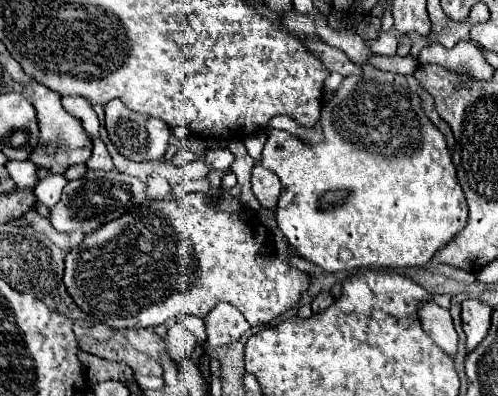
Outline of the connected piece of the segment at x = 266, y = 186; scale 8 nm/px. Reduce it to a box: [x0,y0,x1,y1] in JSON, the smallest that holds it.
[252,165,282,211]

